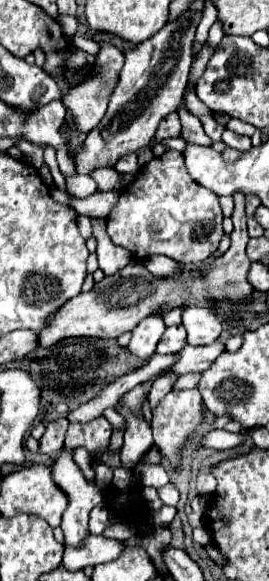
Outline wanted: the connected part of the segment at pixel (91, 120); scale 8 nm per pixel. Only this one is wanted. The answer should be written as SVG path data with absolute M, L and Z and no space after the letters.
M102 45L98 57L96 57L96 63L90 71L90 77L82 83L78 83L64 99L64 107L72 113L74 117L74 123L78 125L80 131L88 133L92 127L96 127L96 123L100 123L100 119L104 117L104 111L106 111L106 105L108 105L108 99L116 87L116 81L118 81L118 75L120 75L120 67L124 65L124 55L122 51L118 51L116 47L112 45Z

